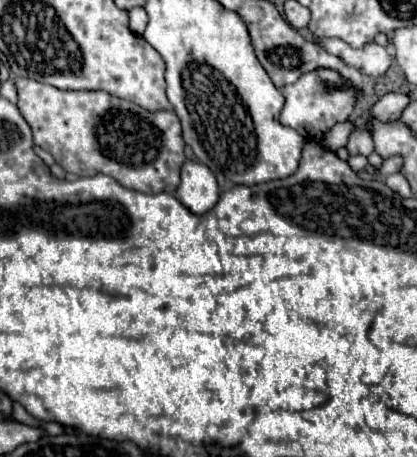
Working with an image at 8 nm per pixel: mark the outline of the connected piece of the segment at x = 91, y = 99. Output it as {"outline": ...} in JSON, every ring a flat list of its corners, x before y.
{"outline":[[16,79,18,109,32,129,34,143,52,153,56,163,68,173,90,177,104,173,128,189,142,193,174,193,180,183,180,165,184,163,184,141,180,121,174,111,148,111,132,101,114,97,106,91,62,91,34,79]]}

